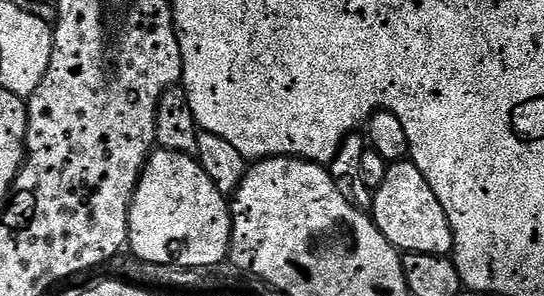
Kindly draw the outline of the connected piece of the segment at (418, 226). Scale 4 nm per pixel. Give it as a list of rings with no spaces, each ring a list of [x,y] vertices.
[[[410,160],[389,165],[382,184],[372,195],[370,213],[382,236],[386,236],[386,240],[404,254],[446,258],[453,253],[454,236],[450,220],[446,220],[446,212],[442,204],[438,204],[434,188],[426,184],[426,176],[422,176],[420,169]]]

